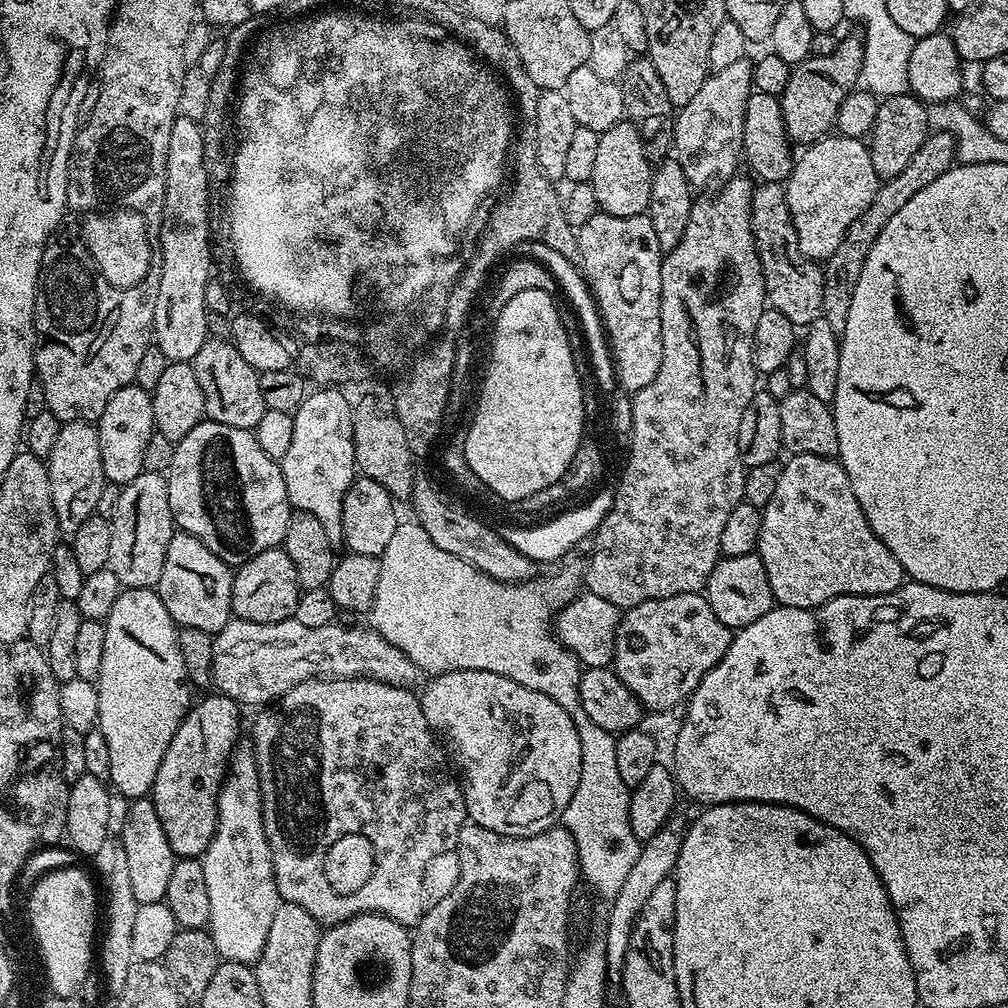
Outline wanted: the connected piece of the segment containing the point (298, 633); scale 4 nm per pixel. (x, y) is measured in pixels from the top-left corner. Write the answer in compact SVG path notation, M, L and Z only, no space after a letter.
M231 619L212 641L212 684L223 695L244 704L268 706L294 686L313 678L367 676L390 686L419 689L422 671L398 646L386 642L371 626L343 628L340 622L311 628L296 619L277 624Z

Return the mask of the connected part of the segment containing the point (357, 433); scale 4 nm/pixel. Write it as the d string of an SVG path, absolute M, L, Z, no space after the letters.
M360 410L354 416L354 450L359 475L368 476L374 482L386 486L397 502L407 501L418 479L412 469L414 453L406 438L406 430L395 414L382 414L375 410Z

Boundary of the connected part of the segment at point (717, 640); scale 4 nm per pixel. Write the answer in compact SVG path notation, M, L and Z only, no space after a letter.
M700 592L647 600L627 609L621 615L611 667L619 680L640 699L641 705L649 713L664 712L675 704L683 705L691 697L692 691L700 685L705 674L728 653L733 635L733 629L718 622L714 610L710 610L707 595Z

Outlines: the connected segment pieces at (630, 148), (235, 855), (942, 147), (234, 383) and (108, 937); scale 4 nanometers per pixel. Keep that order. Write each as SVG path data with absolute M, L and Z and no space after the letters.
M625 118L610 130L600 133L598 155L594 161L594 174L590 183L594 186L594 198L598 198L599 211L611 216L643 216L647 213L652 189L653 161L648 159L648 150L640 129Z
M240 746L232 753L226 783L216 807L216 833L202 857L202 874L206 874L206 894L210 894L210 918L206 928L214 938L214 946L218 946L218 954L224 960L255 965L266 946L266 934L270 934L274 914L282 901L274 878L270 846L266 842L258 762L251 747Z
M933 131L926 138L926 142L918 146L917 152L910 158L907 166L899 174L894 174L894 178L883 181L877 187L870 206L866 206L866 210L862 210L862 214L858 214L858 218L850 222L846 238L842 238L838 250L830 254L822 268L824 273L822 315L826 322L830 322L836 336L844 335L846 318L850 314L850 298L854 298L854 286L858 286L858 278L862 278L862 266L866 266L866 258L870 250L874 250L874 242L878 234L882 234L886 222L890 222L890 218L894 218L894 214L898 214L898 210L902 210L902 206L906 206L906 202L910 202L910 198L914 198L918 190L930 186L934 178L942 178L942 174L949 172L956 163L956 139L949 132Z
M209 338L190 363L198 378L198 386L202 386L204 415L207 419L222 426L249 430L254 430L258 422L262 422L265 407L262 402L260 373L254 370L254 366L250 366L250 362L246 362L246 358L242 358L242 354L238 354L231 339Z
M110 838L102 842L102 850L98 850L94 864L104 879L105 890L108 891L108 925L105 928L103 925L104 941L101 944L99 941L98 944L98 968L106 981L107 991L109 988L112 994L119 994L126 986L126 974L130 974L130 966L134 963L132 937L134 917L138 915L140 903L134 898L134 890L130 886L130 873L126 871L126 850L119 838Z

